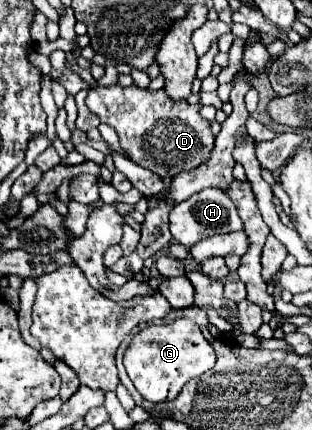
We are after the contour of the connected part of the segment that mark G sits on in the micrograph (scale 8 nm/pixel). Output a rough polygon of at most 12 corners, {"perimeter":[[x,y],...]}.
{"perimeter":[[187,318],[143,328],[123,366],[149,402],[213,368]]}

